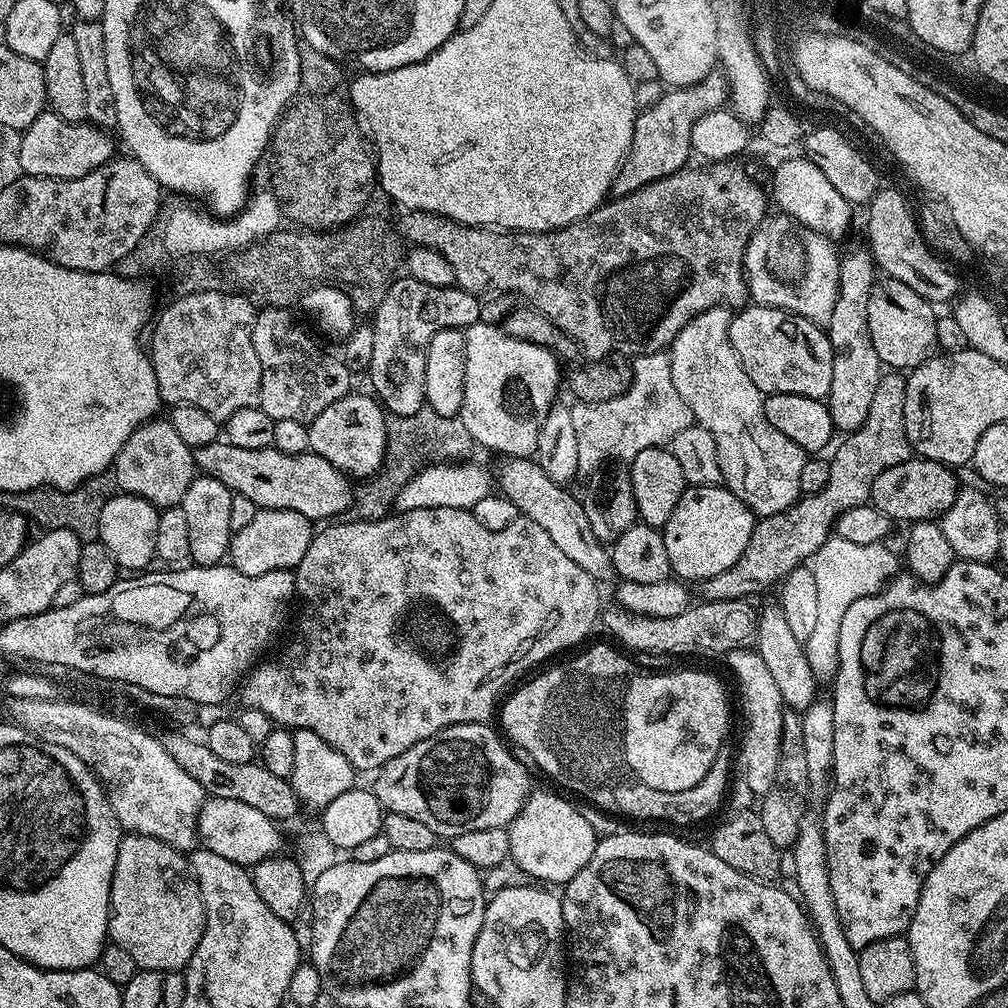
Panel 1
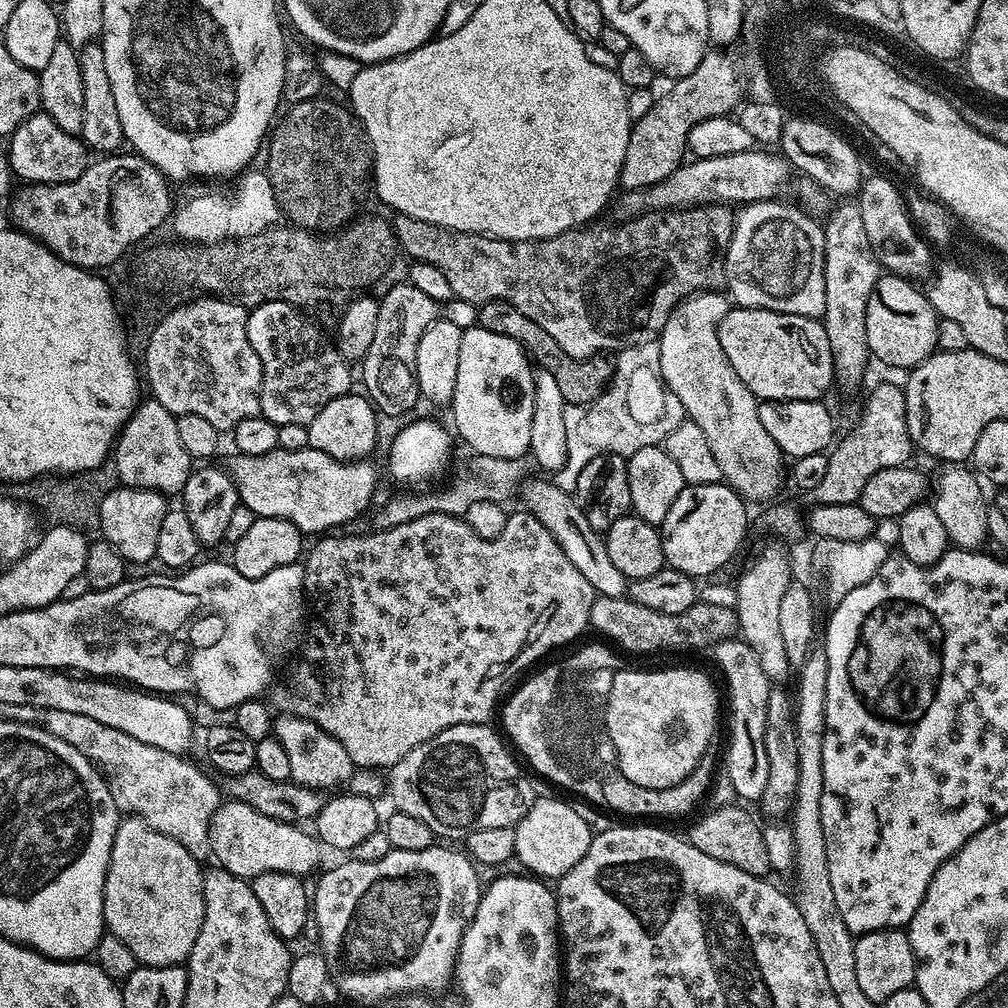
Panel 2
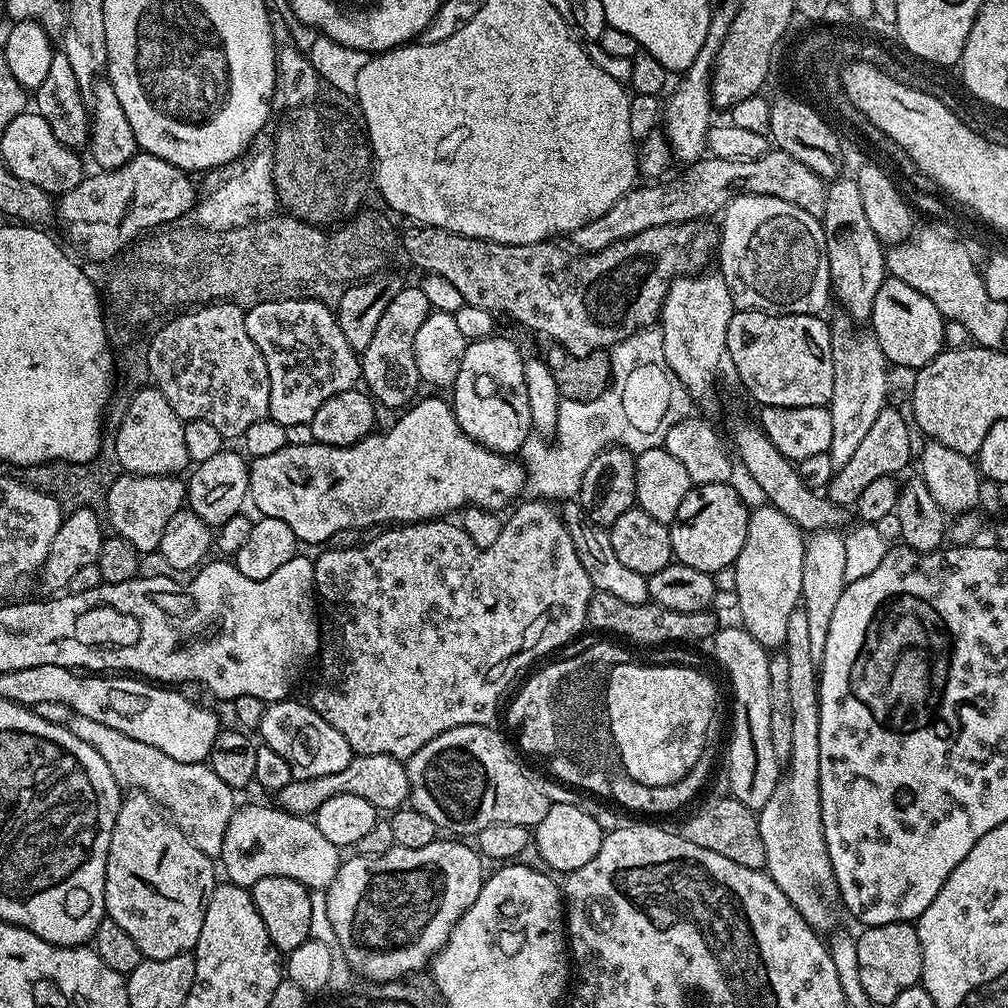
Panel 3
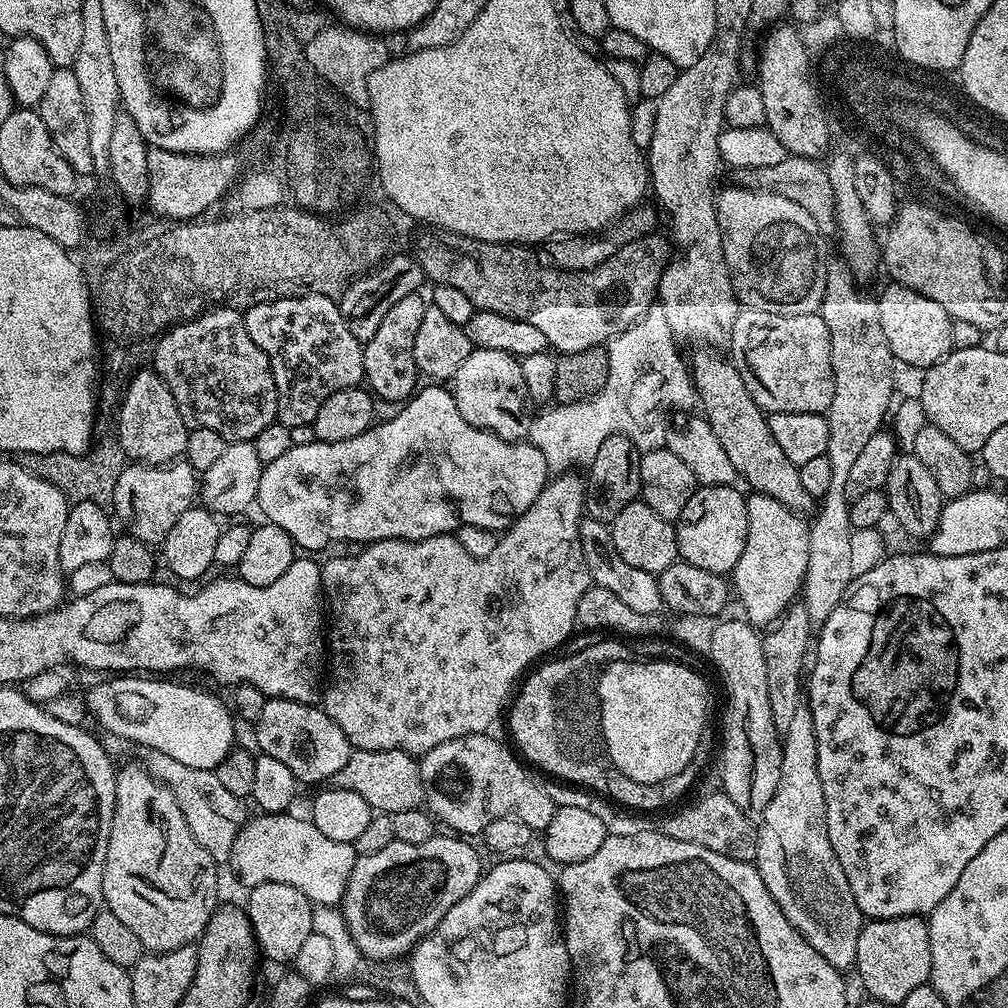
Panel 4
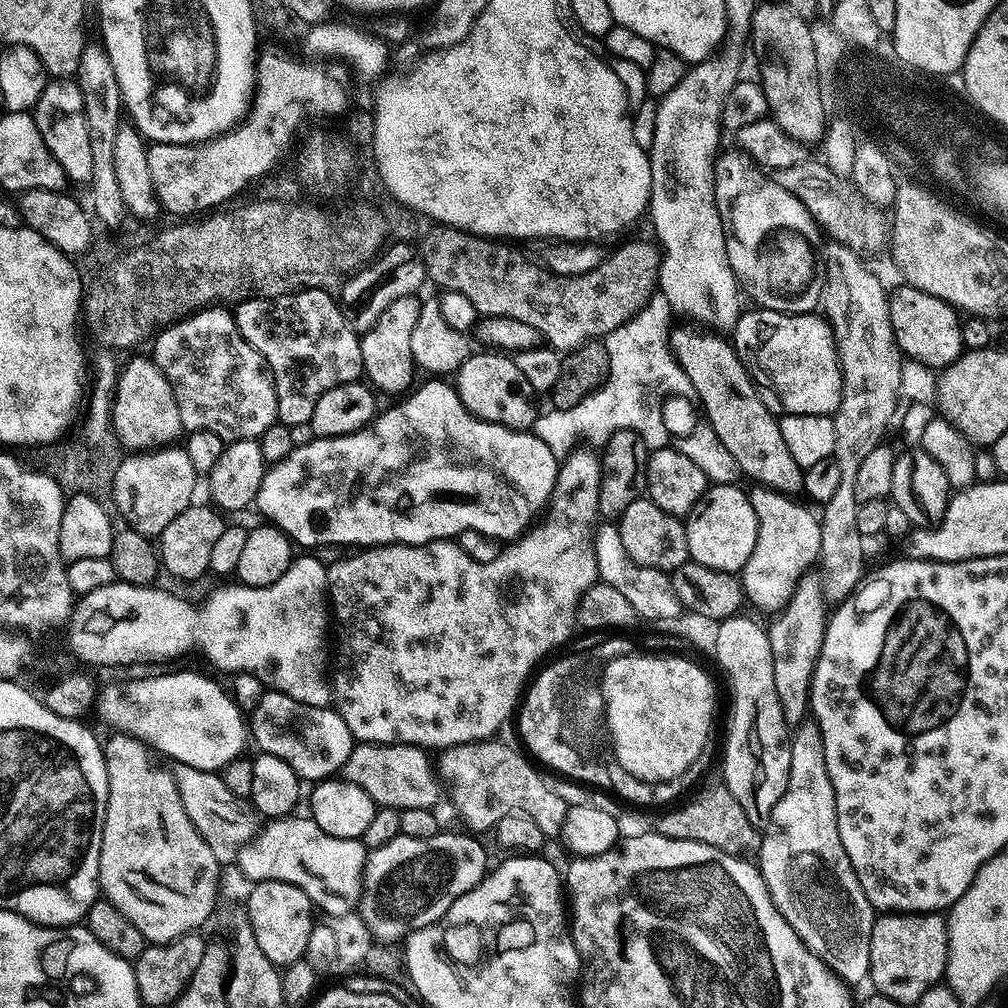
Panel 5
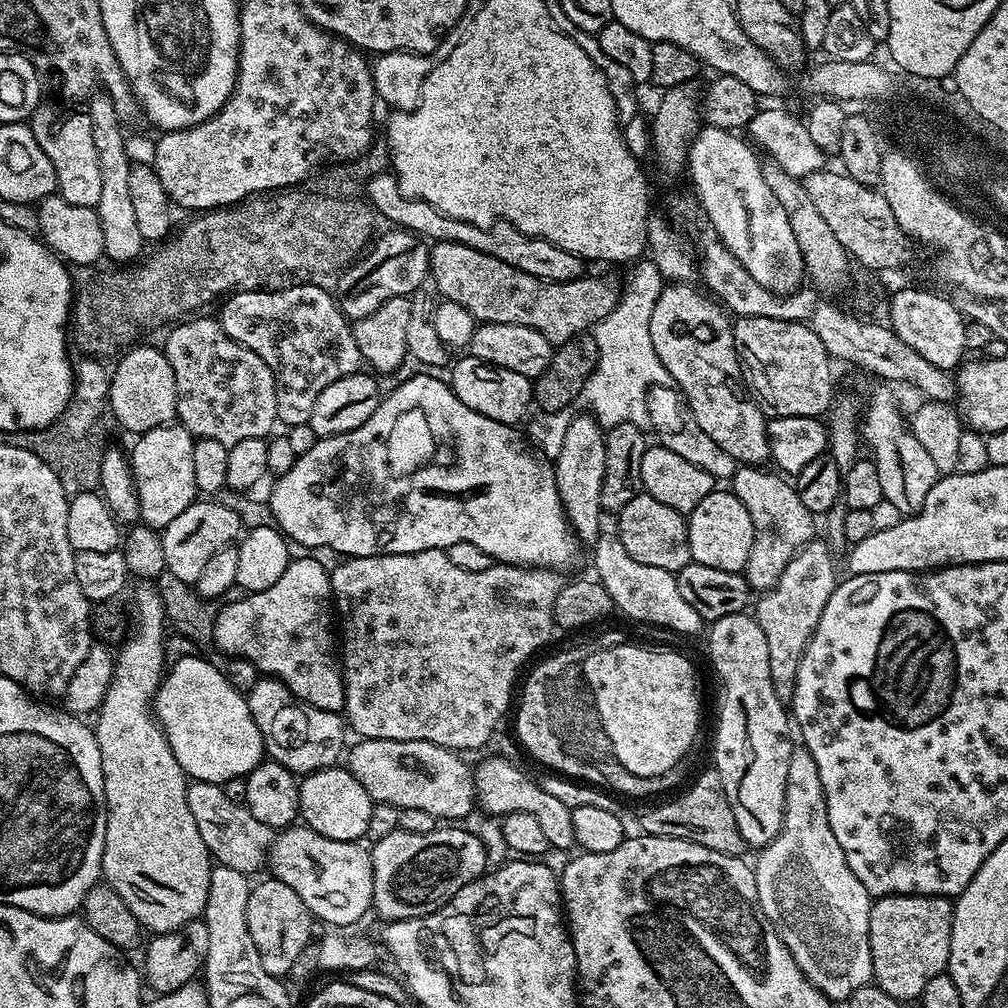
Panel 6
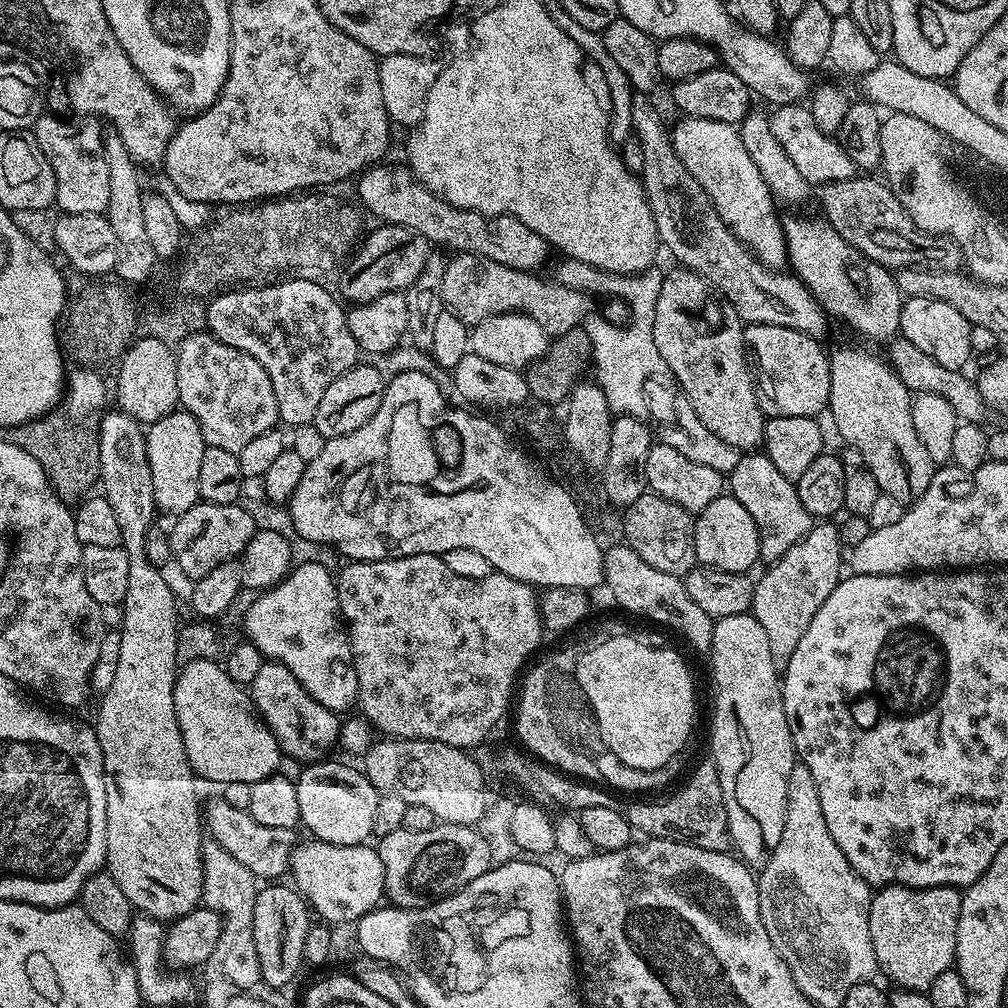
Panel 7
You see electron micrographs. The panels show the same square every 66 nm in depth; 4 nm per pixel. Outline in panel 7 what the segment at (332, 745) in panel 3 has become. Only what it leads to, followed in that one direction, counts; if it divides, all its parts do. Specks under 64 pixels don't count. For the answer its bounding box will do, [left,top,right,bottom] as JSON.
[250,663,342,762]

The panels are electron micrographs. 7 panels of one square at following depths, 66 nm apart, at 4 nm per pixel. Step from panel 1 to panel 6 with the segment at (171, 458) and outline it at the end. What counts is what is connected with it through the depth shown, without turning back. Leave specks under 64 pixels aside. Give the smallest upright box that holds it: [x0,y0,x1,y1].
[110,343,176,434]

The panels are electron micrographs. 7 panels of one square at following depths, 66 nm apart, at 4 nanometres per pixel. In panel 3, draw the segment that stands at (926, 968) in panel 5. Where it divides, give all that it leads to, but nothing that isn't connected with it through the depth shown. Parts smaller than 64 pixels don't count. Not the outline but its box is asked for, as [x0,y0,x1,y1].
[856,923,922,1006]

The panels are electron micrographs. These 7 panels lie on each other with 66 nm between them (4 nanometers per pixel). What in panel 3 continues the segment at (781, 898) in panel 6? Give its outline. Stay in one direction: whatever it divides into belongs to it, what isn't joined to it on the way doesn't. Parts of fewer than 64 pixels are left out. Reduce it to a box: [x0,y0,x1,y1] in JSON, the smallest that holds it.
[758,610,842,934]

